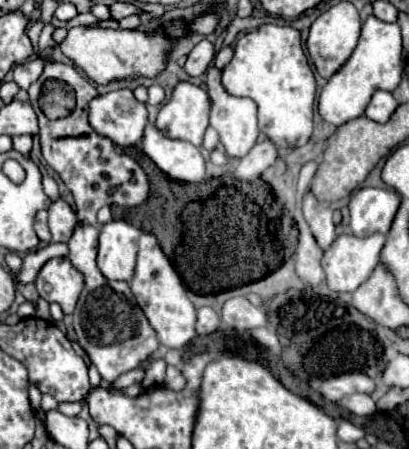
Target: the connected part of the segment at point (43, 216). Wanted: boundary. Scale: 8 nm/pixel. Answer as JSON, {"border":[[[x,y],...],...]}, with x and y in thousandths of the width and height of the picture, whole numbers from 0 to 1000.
{"border":[[[95,470],[86,479],[86,514],[90,514],[90,528],[110,541],[125,541],[125,519],[120,519],[120,506],[115,506],[115,470]]]}

